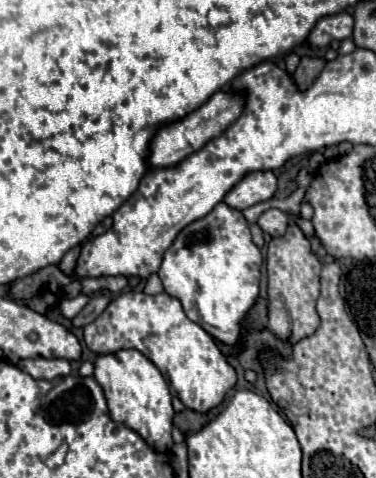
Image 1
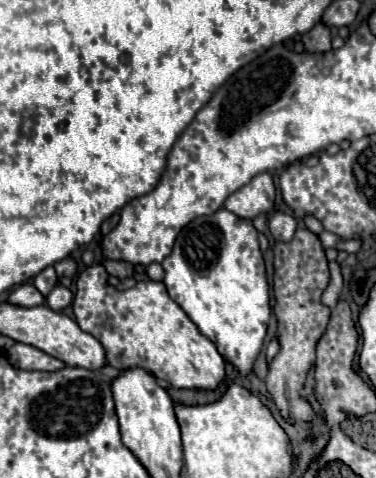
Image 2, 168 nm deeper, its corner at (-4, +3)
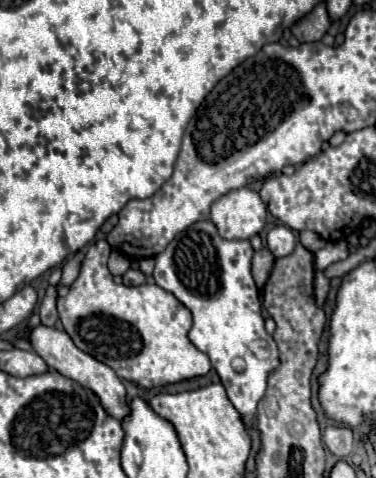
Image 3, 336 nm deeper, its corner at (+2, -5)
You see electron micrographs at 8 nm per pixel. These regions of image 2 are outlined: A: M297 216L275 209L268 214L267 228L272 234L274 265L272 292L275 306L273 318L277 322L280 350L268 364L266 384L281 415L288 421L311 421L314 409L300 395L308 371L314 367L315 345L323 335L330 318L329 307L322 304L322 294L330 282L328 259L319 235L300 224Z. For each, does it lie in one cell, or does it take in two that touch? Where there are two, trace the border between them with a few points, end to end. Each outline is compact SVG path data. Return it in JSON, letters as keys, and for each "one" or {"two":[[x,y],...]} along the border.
{"A":{"two":[[299,223],[290,240],[274,241]]}}

